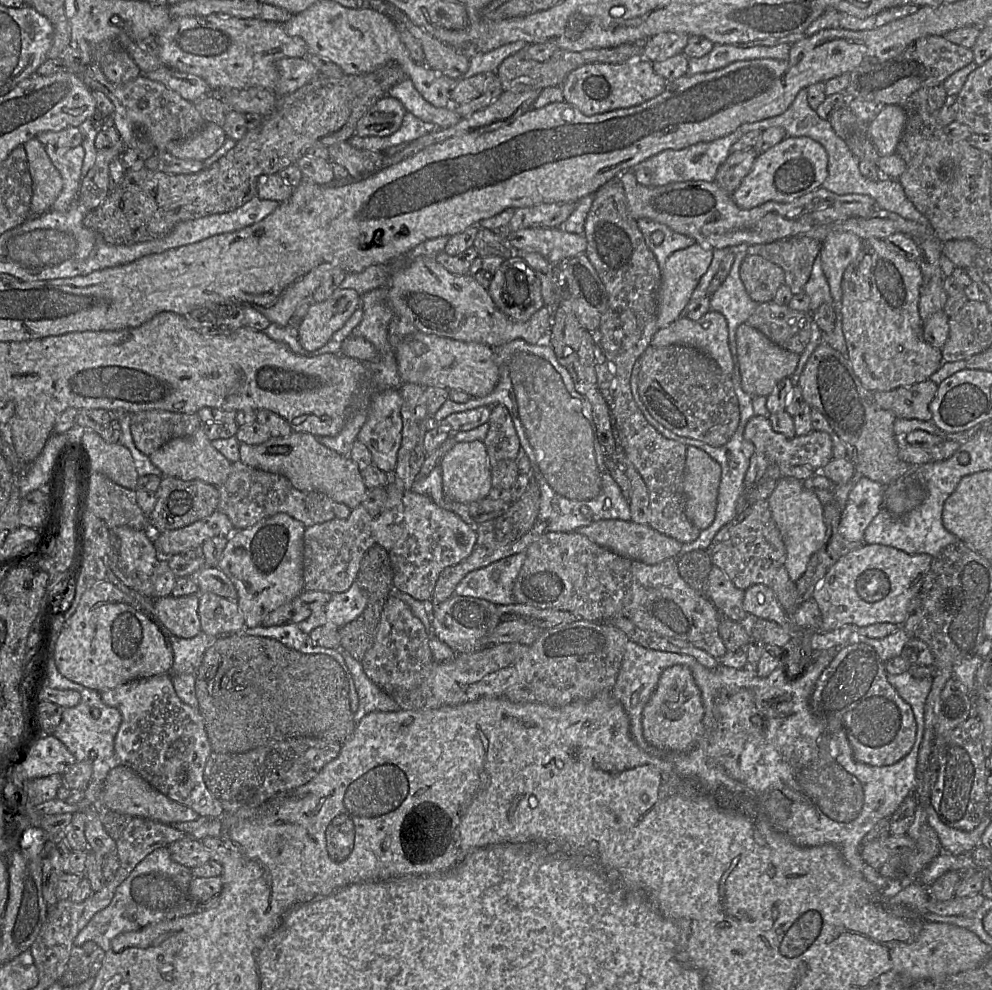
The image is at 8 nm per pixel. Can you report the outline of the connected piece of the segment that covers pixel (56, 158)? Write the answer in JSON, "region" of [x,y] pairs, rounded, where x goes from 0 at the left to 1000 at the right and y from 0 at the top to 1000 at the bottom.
{"region":[[[46,146],[45,151],[46,156],[60,174],[64,182],[63,193],[51,212],[55,214],[67,214],[73,204],[78,201],[83,183],[86,152],[83,146],[72,151]]]}

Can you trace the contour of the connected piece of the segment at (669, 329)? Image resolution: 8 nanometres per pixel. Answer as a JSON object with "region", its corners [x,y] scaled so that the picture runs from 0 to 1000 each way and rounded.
{"region":[[[716,313],[704,323],[684,321],[674,329],[663,332],[656,347],[660,351],[699,351],[722,365],[730,378],[738,380],[739,364],[734,346],[734,328],[732,321],[723,314]]]}

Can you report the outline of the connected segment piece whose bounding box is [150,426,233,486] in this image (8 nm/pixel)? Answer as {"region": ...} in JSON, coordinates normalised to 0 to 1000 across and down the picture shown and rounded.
{"region":[[[204,430],[191,440],[169,445],[151,459],[151,465],[161,474],[163,482],[176,482],[185,486],[200,484],[217,491],[228,486],[235,469],[214,449]]]}

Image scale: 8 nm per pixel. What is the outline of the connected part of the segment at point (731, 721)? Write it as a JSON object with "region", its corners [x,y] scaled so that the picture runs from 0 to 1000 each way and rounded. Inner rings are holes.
{"region":[[[633,647],[621,690],[617,696],[619,705],[628,713],[635,730],[635,742],[644,756],[662,766],[677,771],[686,783],[705,789],[719,800],[730,797],[738,801],[758,798],[778,835],[791,842],[801,853],[822,856],[840,853],[847,857],[852,870],[867,880],[876,891],[888,898],[893,907],[898,907],[913,897],[920,888],[896,889],[889,886],[884,878],[874,874],[868,866],[868,851],[880,834],[892,825],[897,825],[910,808],[923,799],[924,768],[931,744],[932,709],[939,697],[941,684],[921,685],[916,678],[894,681],[895,689],[906,703],[918,713],[923,729],[923,747],[918,759],[898,773],[879,774],[864,769],[859,755],[846,728],[829,728],[817,717],[817,704],[829,679],[837,671],[846,655],[822,658],[822,665],[803,685],[794,685],[787,670],[774,683],[766,684],[762,678],[741,676],[728,671],[714,676],[697,663],[650,655]],[[679,672],[695,675],[703,691],[710,714],[709,740],[695,760],[663,758],[654,753],[648,744],[647,719],[656,705],[667,679]]]}

